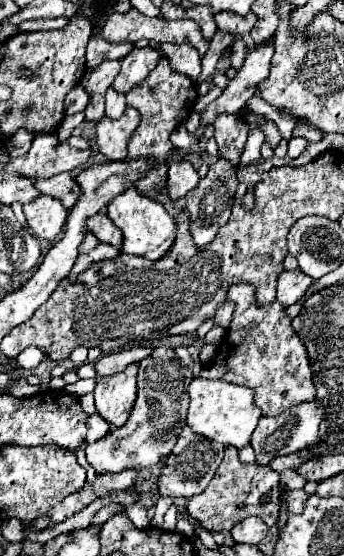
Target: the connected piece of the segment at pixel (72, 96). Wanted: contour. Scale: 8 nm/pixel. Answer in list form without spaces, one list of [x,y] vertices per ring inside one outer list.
[[[78,84],[74,86],[68,94],[66,94],[66,114],[76,114],[82,112],[88,104],[88,94],[84,92],[84,88]]]

